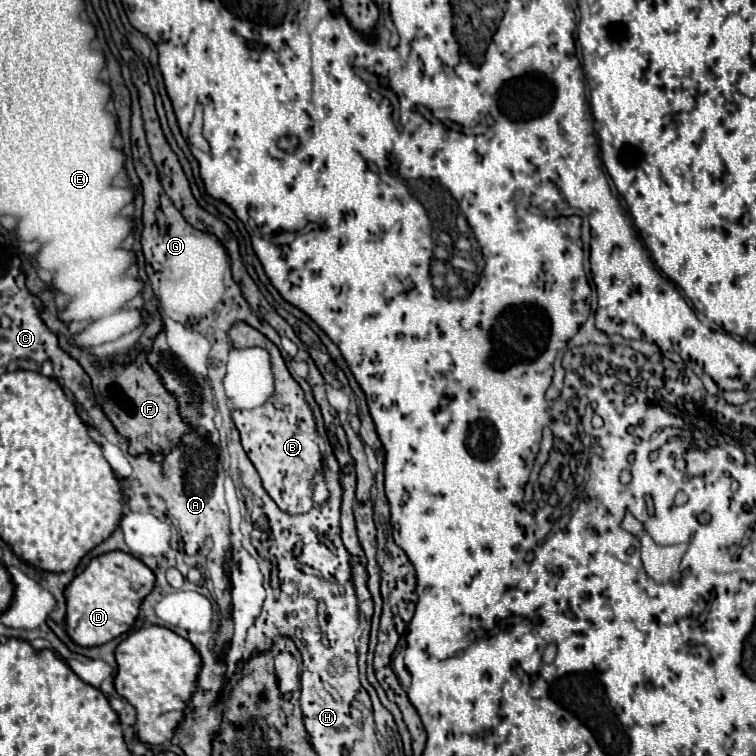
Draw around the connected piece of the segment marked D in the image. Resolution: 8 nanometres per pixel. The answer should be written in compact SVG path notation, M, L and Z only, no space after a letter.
M112 551L94 557L64 589L68 637L80 647L96 647L126 633L138 615L140 599L144 599L152 587L154 573L134 555Z

